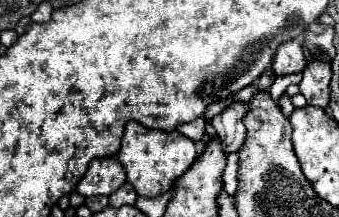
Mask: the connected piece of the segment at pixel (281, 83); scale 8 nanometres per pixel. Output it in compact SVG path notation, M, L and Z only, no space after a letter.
M302 73L290 74L286 76L278 76L270 87L270 95L276 104L279 103L279 98L284 94L287 87L291 84L298 85L302 80Z

